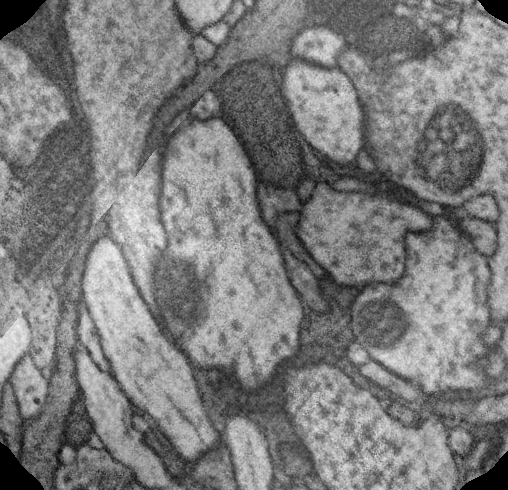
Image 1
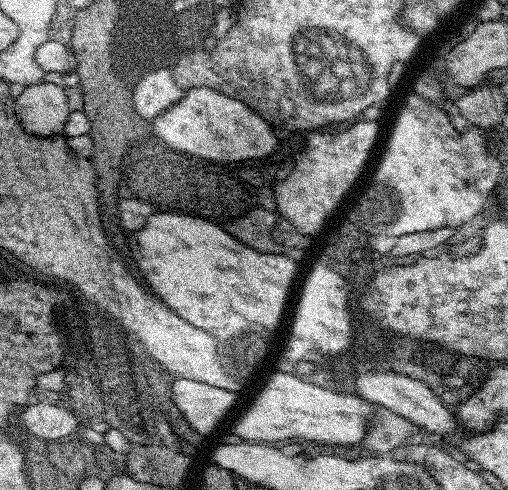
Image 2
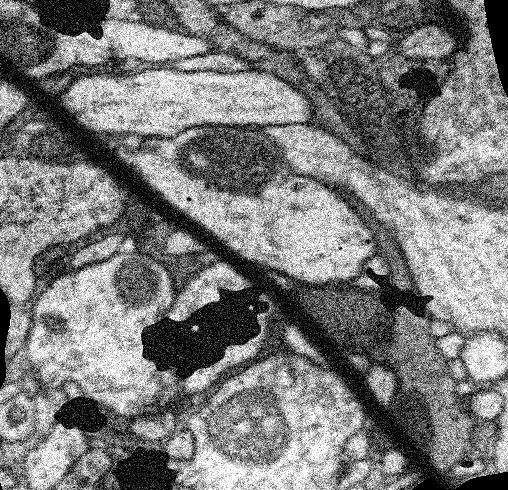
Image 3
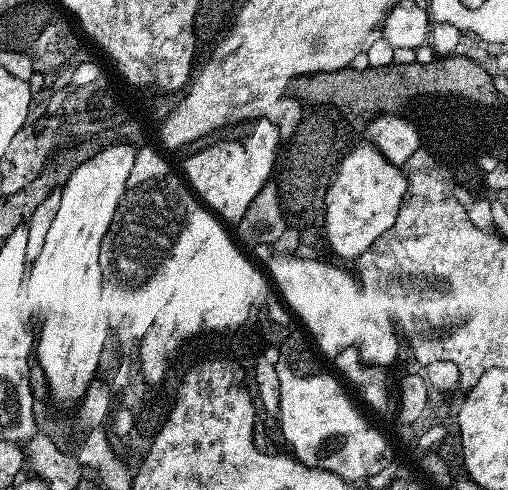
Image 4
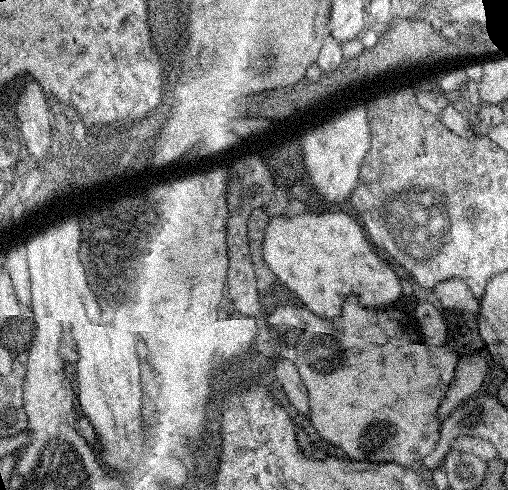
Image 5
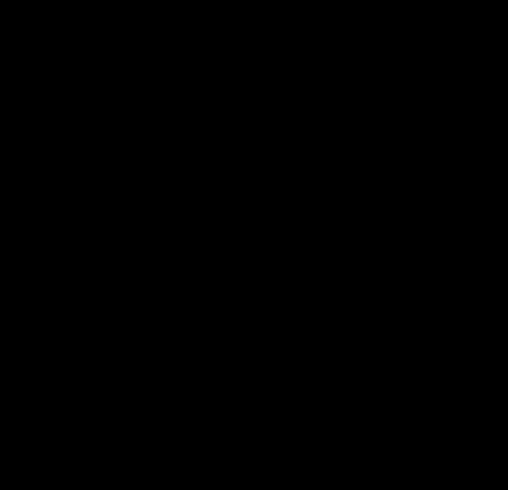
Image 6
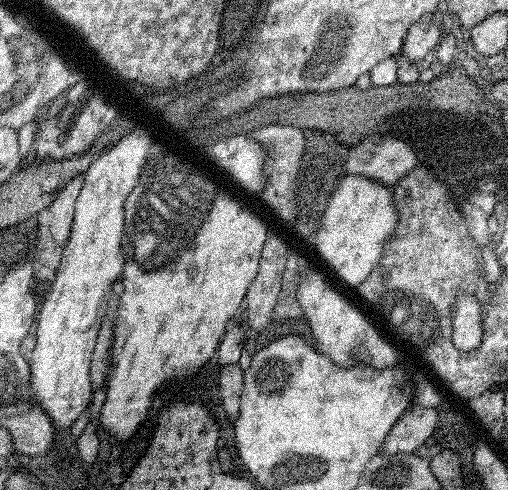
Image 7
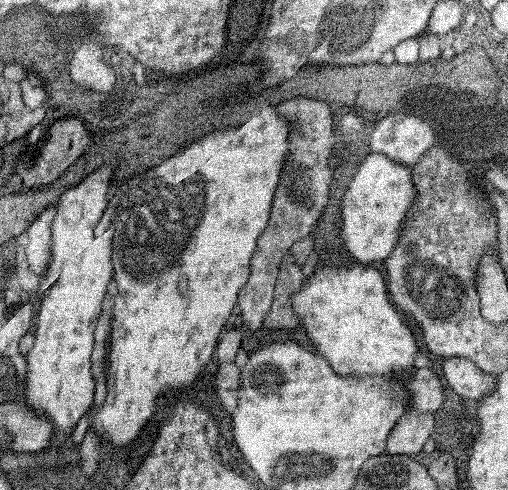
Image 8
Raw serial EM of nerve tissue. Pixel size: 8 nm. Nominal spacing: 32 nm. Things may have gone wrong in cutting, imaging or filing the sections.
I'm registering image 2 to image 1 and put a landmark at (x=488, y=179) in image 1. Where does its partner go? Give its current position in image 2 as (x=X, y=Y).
(x=382, y=55)

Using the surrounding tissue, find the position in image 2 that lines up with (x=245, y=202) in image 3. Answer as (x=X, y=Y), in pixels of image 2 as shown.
(x=259, y=314)

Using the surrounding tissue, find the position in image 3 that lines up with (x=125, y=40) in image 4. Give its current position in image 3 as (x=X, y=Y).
(x=457, y=105)

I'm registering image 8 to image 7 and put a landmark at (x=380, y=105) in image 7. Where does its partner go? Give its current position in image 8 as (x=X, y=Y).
(x=403, y=83)

